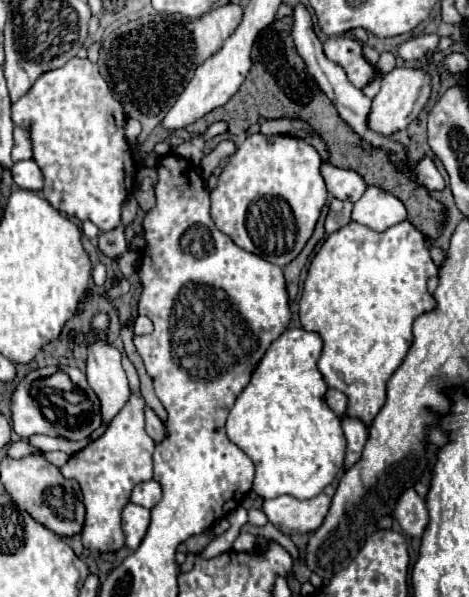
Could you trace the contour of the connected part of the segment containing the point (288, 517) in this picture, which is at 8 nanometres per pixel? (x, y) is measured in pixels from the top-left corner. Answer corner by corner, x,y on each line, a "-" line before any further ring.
327,486
319,496
311,500
297,500
293,496
277,496
263,502
263,512
269,522
275,524
283,534
311,534
323,524
331,498
335,494
333,486

